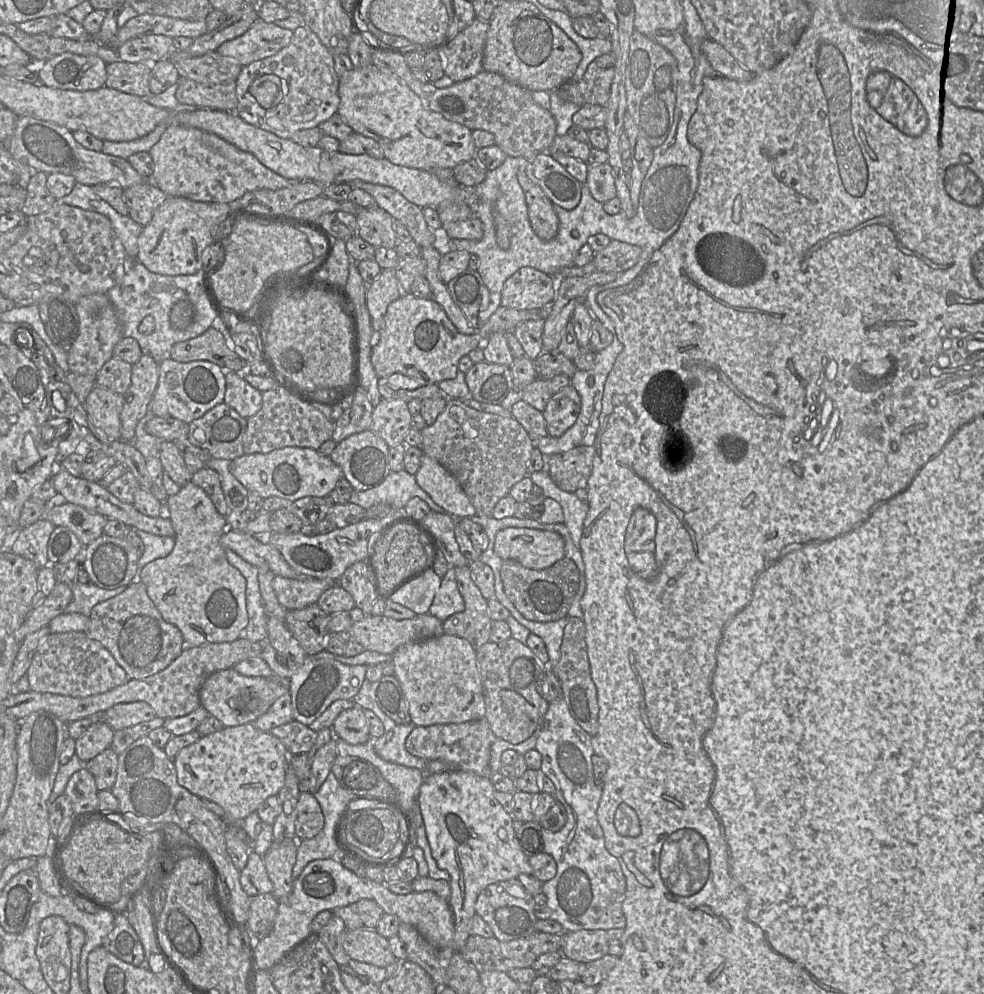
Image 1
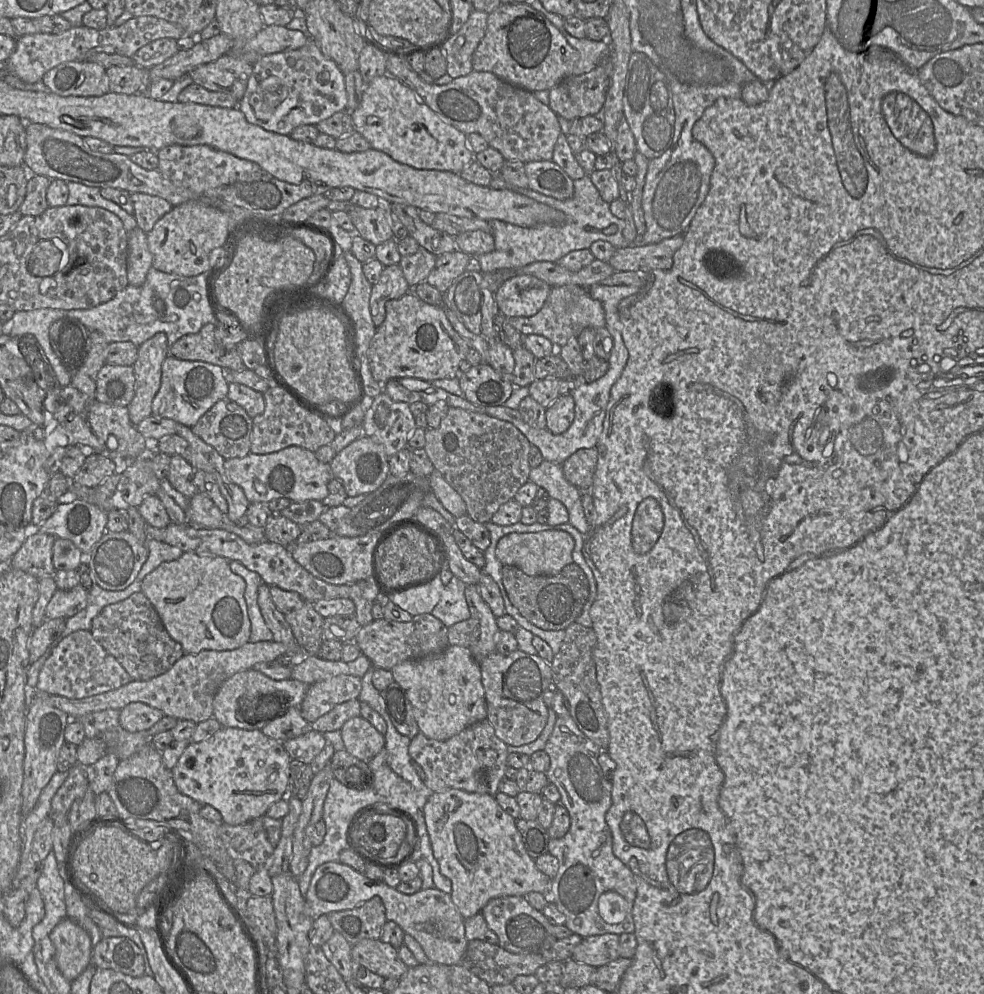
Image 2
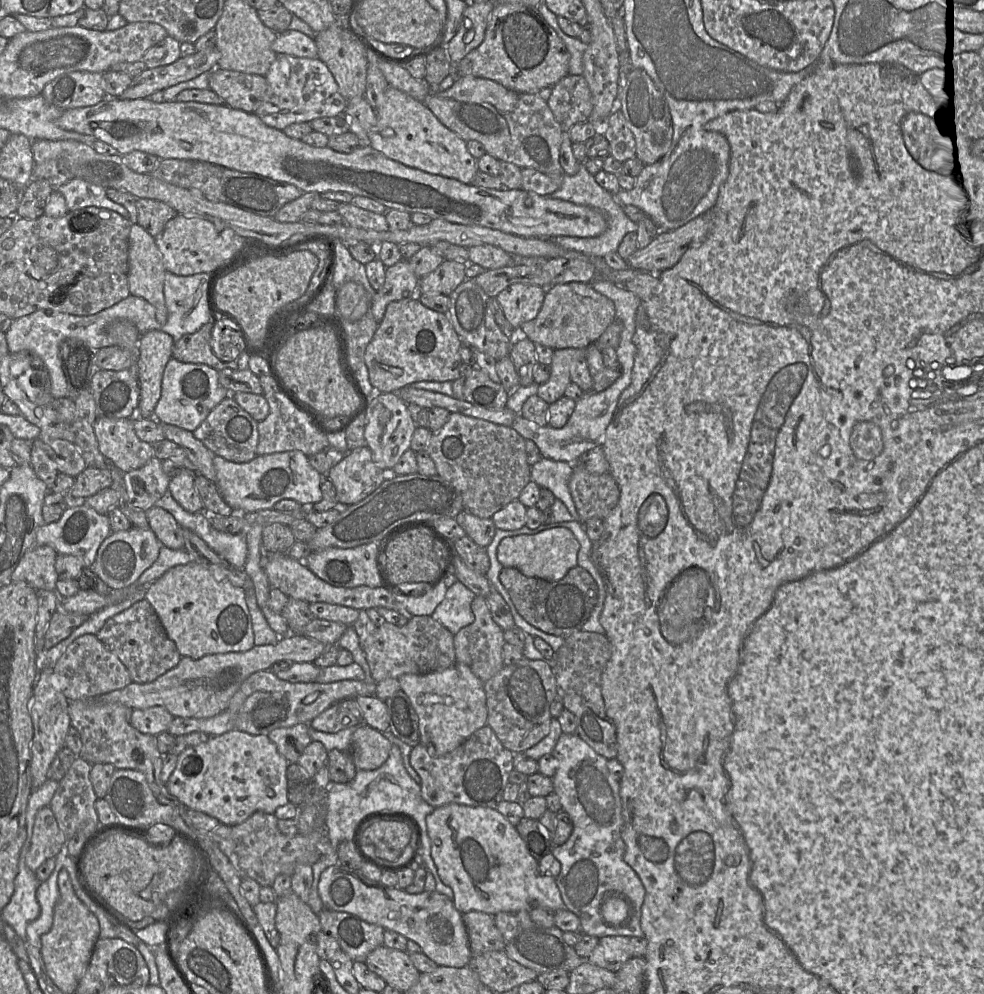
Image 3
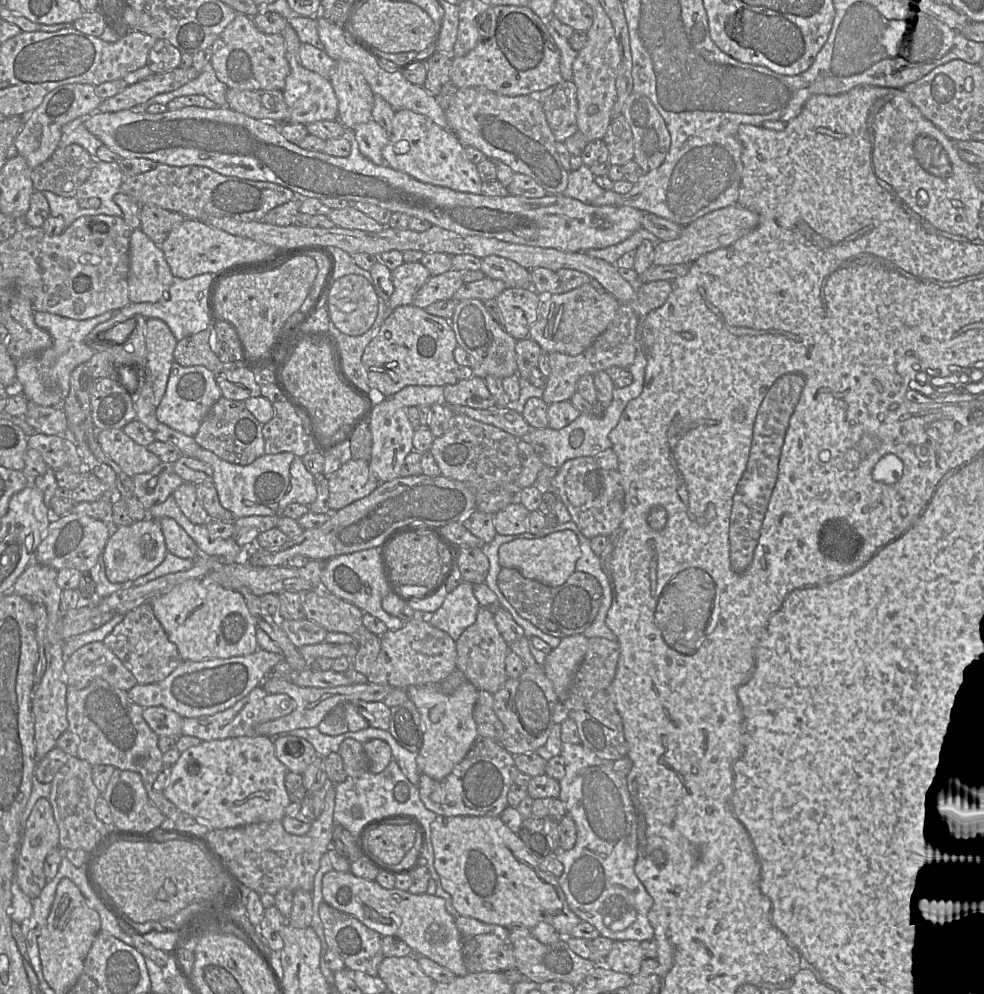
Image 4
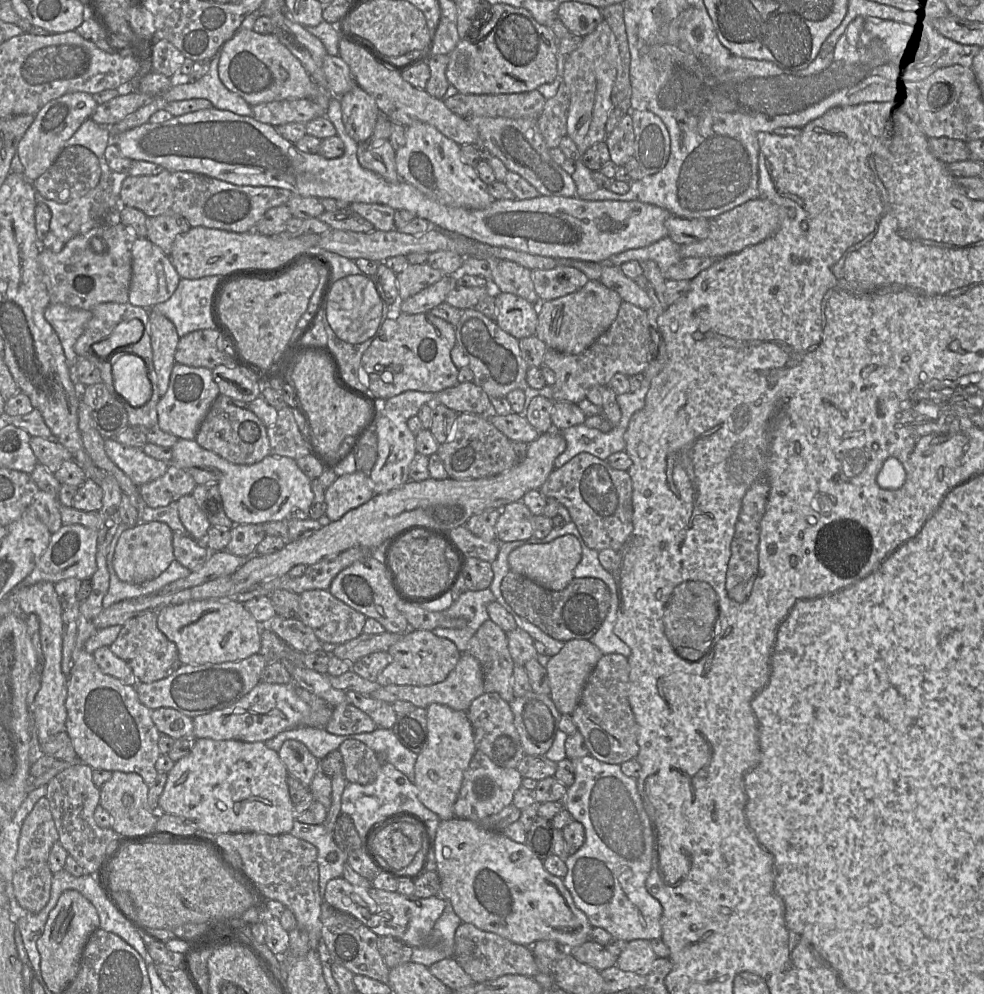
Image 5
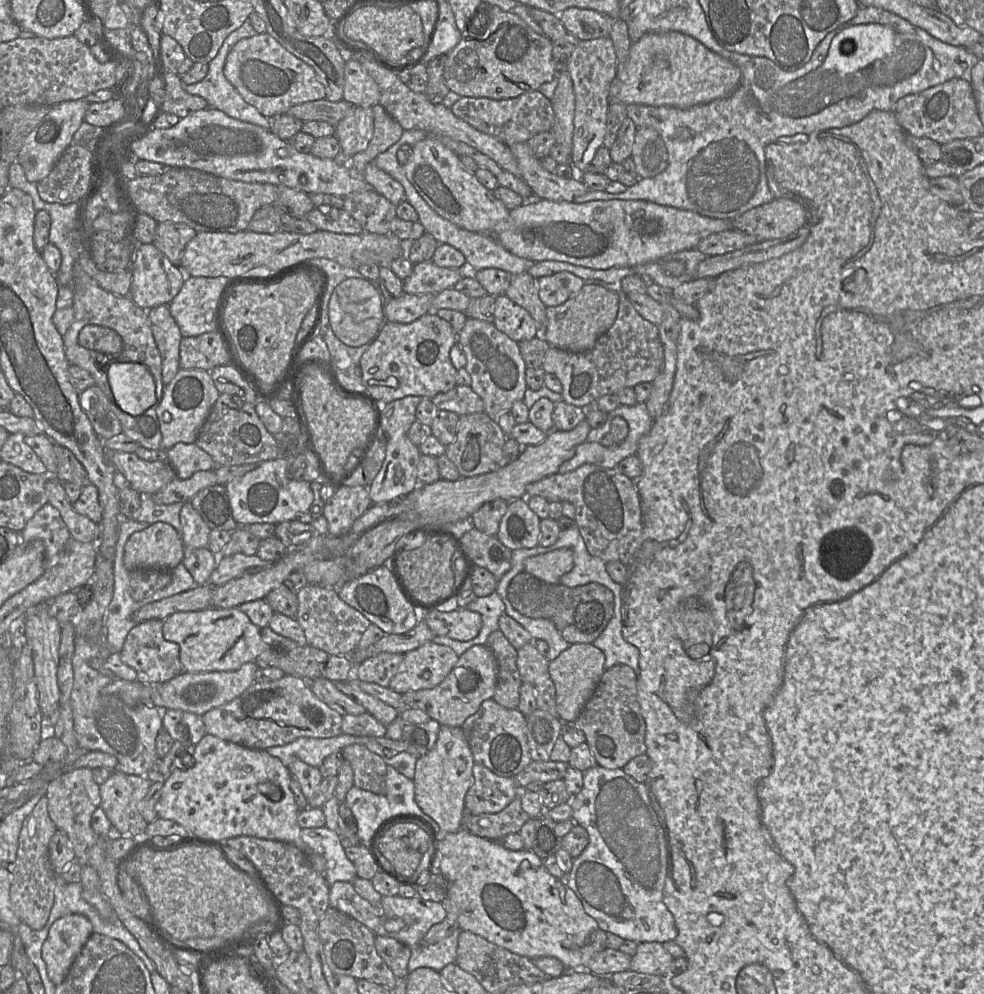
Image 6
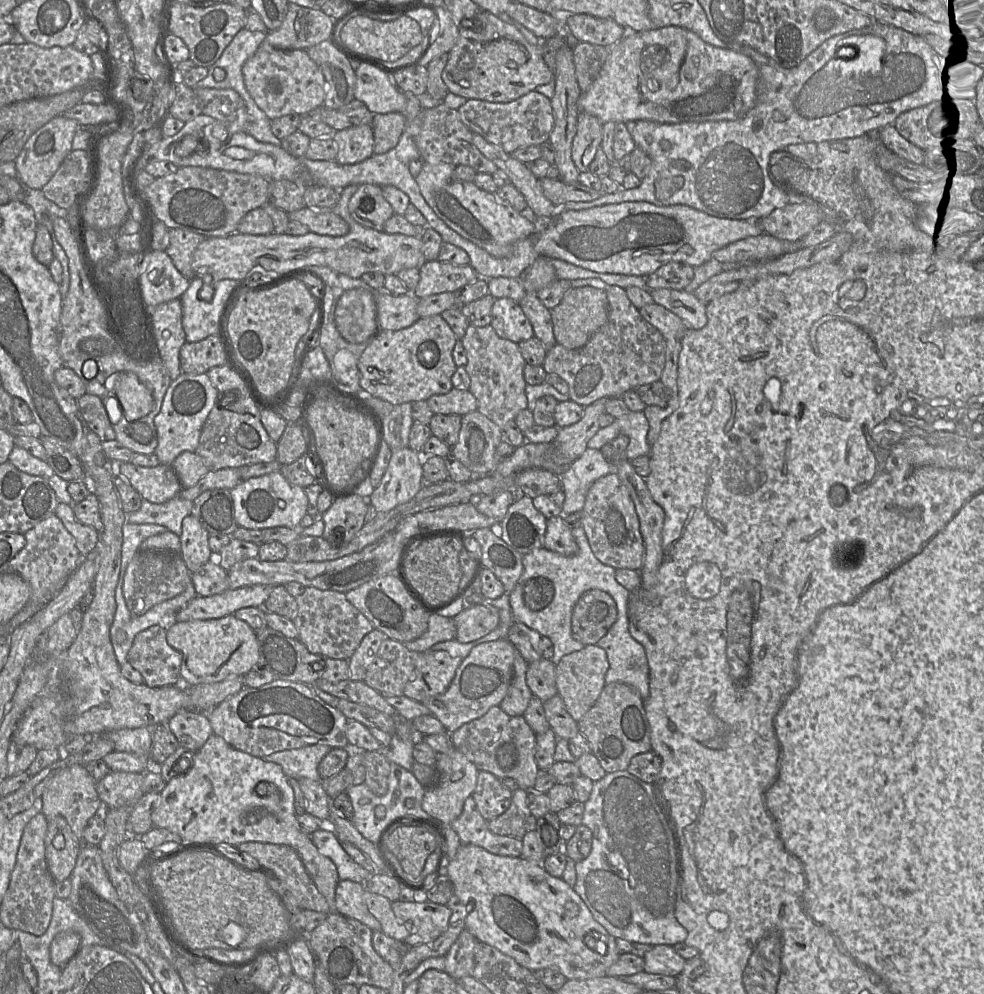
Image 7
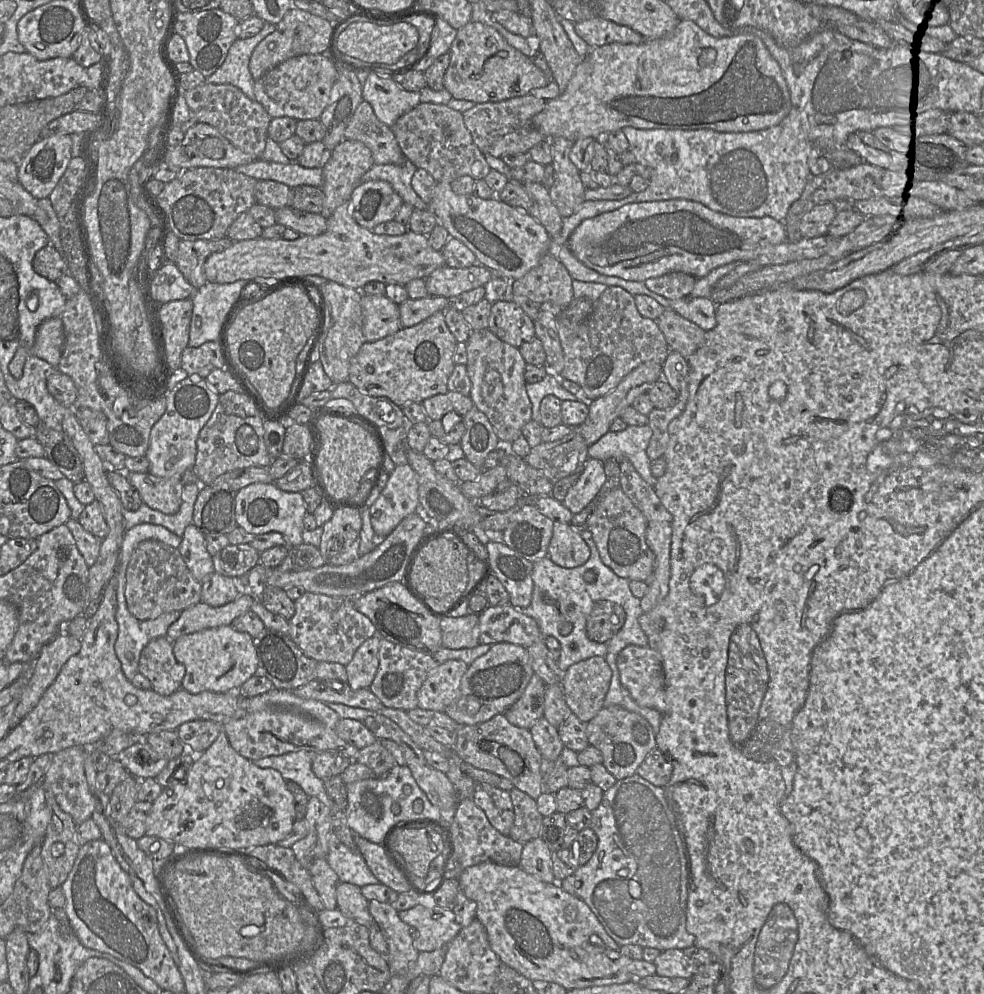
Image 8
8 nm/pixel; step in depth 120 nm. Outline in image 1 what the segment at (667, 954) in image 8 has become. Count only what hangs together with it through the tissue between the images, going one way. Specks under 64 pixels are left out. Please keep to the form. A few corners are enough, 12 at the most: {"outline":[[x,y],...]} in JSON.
{"outline":[[607,930],[564,932],[562,956],[588,963],[608,954]]}

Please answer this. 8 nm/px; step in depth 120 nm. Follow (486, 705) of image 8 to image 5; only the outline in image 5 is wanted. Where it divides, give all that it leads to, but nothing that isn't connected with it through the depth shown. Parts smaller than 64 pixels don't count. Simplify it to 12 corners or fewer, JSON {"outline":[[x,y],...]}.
{"outline":[[461,654],[442,682],[387,685],[371,694],[390,704],[432,703],[467,711],[485,693],[478,660]]}

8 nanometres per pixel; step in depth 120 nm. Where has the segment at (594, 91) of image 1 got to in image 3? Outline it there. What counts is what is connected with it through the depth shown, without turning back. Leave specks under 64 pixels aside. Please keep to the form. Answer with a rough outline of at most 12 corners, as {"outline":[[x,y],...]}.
{"outline":[[582,74],[552,86],[547,104],[563,131],[588,121],[593,98]]}

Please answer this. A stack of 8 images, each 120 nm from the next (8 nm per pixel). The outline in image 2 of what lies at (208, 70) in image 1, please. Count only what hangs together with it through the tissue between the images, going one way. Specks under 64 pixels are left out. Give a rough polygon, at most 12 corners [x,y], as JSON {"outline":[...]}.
{"outline":[[227,53],[189,75],[239,103],[253,65]]}

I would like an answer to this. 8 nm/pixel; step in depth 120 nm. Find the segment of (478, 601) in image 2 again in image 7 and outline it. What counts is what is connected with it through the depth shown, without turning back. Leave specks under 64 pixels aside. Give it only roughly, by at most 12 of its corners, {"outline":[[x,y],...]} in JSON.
{"outline":[[516,649],[513,678],[499,704],[509,716],[523,716],[533,697],[528,664]]}

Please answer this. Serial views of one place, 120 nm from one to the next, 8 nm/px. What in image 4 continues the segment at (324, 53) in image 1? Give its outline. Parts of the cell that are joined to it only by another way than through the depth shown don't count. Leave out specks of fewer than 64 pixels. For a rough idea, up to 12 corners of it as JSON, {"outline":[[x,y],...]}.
{"outline":[[283,33],[288,123],[338,119],[329,79],[303,67],[301,41]]}

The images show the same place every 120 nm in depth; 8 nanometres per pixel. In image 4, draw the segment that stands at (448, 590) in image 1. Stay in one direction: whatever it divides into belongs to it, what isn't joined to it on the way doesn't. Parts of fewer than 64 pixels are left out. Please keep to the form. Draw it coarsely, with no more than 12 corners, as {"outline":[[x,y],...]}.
{"outline":[[473,584],[448,593],[427,621],[455,641],[480,608]]}

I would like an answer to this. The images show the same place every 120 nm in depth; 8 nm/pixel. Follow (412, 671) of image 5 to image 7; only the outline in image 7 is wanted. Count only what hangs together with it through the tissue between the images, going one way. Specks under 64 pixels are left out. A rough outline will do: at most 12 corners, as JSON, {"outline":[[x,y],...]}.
{"outline":[[419,653],[403,695],[422,703],[447,690],[463,659]]}

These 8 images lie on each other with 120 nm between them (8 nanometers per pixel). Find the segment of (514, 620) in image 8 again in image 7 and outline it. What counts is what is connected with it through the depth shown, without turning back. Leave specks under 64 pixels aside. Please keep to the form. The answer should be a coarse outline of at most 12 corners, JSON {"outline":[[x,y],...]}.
{"outline":[[491,605],[465,608],[453,621],[456,640],[470,643],[499,624]]}

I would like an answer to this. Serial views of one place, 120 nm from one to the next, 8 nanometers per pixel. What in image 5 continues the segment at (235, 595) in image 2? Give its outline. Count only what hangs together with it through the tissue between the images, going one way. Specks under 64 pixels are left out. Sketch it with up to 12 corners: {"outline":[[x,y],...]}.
{"outline":[[237,600],[165,607],[157,625],[182,664],[259,653],[261,625]]}

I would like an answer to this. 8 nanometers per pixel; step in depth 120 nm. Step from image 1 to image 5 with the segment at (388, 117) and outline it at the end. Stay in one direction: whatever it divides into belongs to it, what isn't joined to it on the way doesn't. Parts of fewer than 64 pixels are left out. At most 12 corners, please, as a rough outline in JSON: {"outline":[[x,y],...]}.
{"outline":[[435,127],[405,128],[405,182],[450,207],[495,201],[461,146]]}

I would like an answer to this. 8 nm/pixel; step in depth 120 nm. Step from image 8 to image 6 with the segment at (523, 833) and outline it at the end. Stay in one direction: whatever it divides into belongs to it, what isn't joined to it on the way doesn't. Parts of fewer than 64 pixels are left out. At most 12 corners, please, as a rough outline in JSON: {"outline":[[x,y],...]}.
{"outline":[[520,795],[498,813],[466,817],[471,833],[498,840],[531,817]]}

